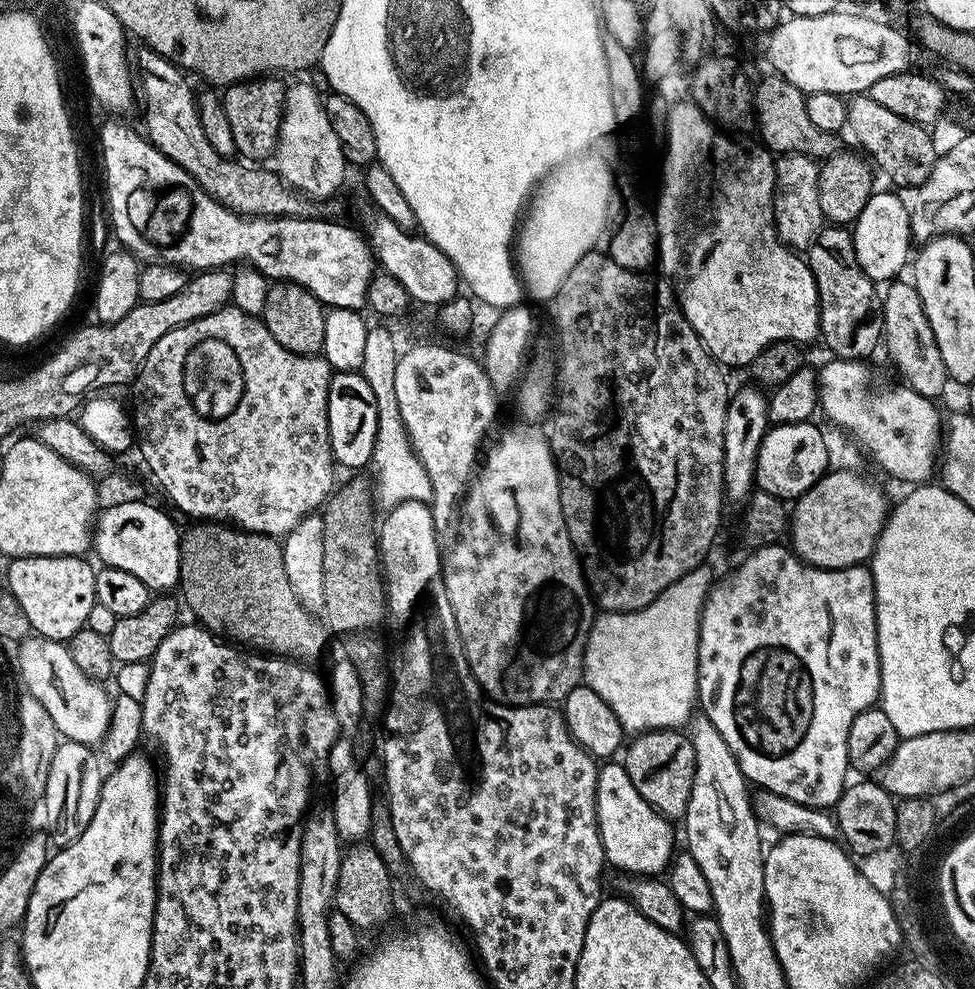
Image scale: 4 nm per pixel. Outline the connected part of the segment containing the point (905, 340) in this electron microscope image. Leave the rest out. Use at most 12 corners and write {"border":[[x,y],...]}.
{"border":[[911,282],[882,296],[883,347],[905,385],[937,398],[950,384]]}

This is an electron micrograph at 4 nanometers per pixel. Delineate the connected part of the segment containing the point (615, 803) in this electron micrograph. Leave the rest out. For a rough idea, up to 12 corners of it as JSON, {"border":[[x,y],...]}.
{"border":[[623,763],[596,774],[604,858],[659,877],[673,863],[669,817],[634,790]]}

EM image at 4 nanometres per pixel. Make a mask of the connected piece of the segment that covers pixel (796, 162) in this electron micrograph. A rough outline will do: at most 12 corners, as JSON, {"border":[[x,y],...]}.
{"border":[[806,154],[775,157],[774,222],[793,252],[826,226],[820,164]]}

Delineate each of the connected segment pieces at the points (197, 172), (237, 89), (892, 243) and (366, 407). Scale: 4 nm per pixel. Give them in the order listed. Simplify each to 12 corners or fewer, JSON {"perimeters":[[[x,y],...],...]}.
{"perimeters":[[[134,56],[146,138],[242,216],[317,215],[268,166],[235,164],[202,131],[189,77]],[[265,74],[223,89],[236,151],[276,150],[286,84]],[[873,191],[851,229],[858,266],[892,282],[914,248],[910,208]],[[336,372],[328,387],[332,459],[360,467],[378,448],[370,382]]]}

